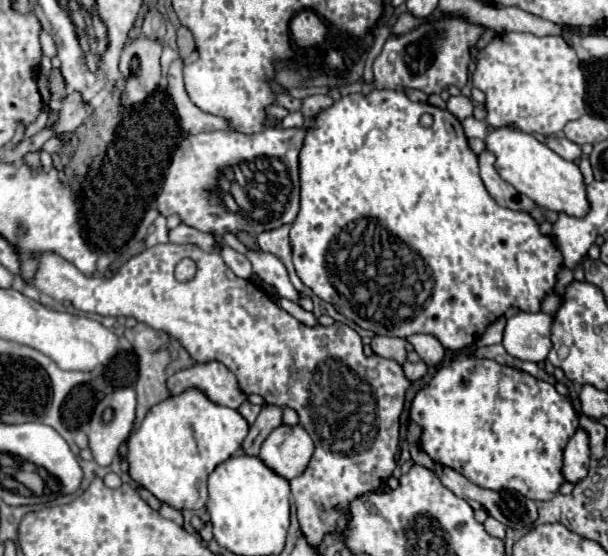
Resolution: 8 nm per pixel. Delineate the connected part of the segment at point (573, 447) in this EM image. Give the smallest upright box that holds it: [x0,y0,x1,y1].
[562,428,590,484]

